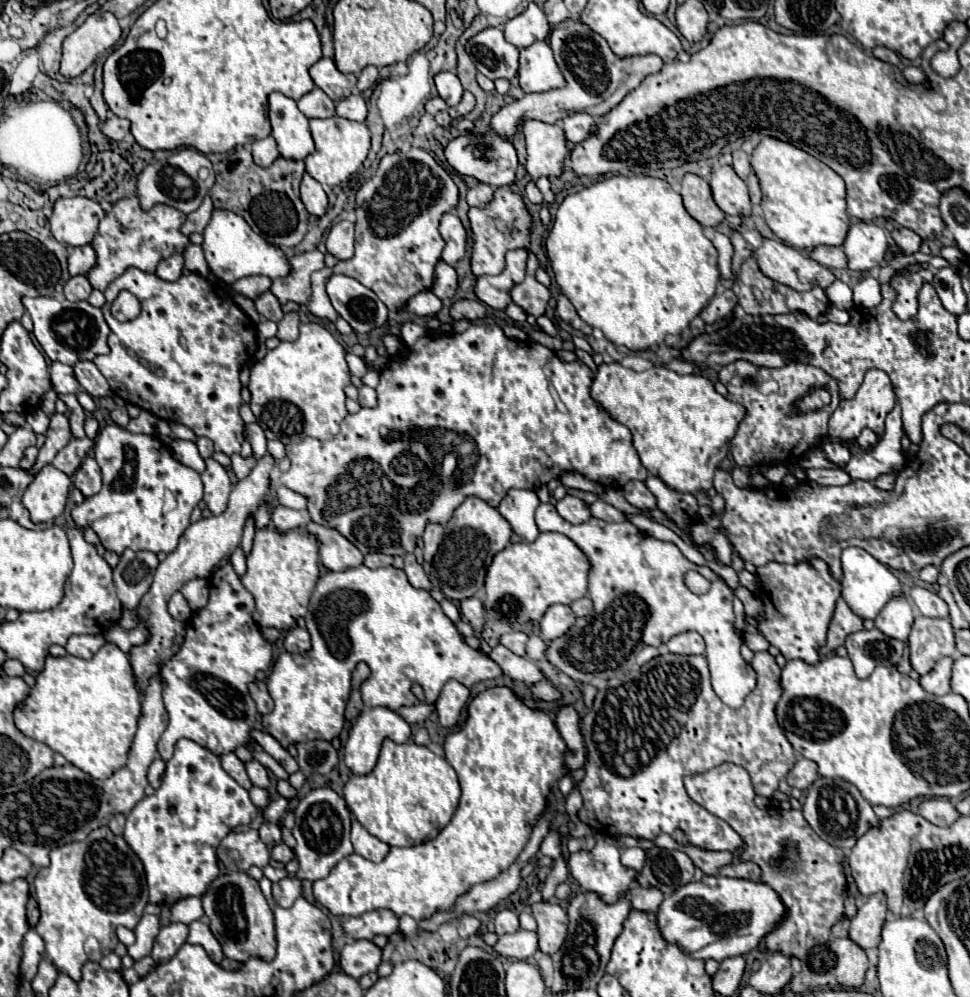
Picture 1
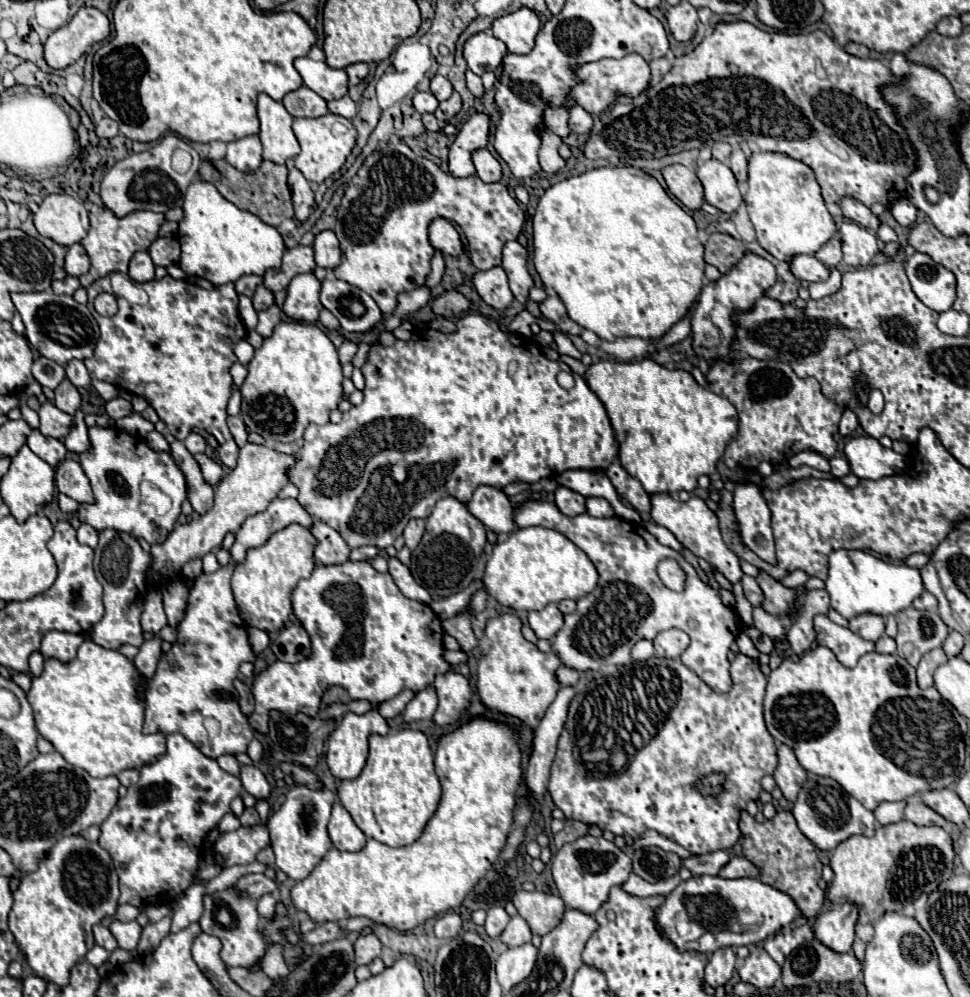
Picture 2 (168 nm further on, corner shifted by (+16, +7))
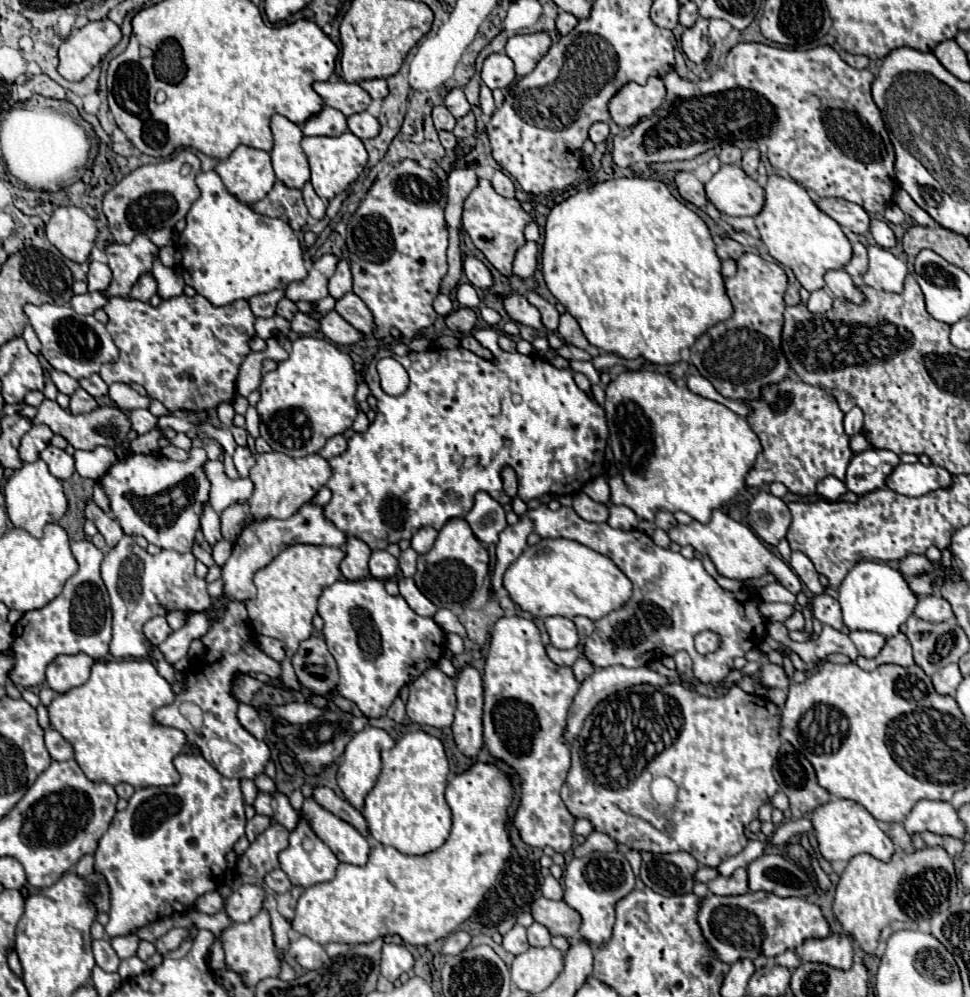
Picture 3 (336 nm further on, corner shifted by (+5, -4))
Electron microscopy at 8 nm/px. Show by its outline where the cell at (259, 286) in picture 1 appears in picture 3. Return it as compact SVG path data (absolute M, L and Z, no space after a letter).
M271 290L271 292L265 292L265 294L255 294L249 298L249 304L251 304L251 310L255 316L273 316L275 314L275 306L277 302L285 296L283 290Z

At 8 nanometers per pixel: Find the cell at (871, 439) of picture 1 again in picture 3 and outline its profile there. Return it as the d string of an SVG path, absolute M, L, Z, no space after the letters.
M853 408L851 412L845 414L845 432L847 436L859 434L863 428L863 412L859 408Z

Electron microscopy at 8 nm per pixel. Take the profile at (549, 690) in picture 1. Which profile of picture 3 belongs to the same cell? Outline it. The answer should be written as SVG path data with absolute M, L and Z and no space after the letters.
M519 616L497 620L483 672L485 744L495 758L505 760L521 774L521 802L515 812L515 826L523 842L537 848L551 846L561 854L571 850L575 822L559 796L571 766L563 728L579 686L571 668L557 666L547 658L539 628L531 620Z

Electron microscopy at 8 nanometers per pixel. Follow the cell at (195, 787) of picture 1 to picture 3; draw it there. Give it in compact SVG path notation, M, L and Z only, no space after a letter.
M181 752L175 762L181 774L179 784L163 788L137 788L129 798L129 806L115 814L109 830L99 840L95 870L105 874L111 888L111 910L105 926L107 936L127 934L145 926L147 922L189 912L199 896L221 886L225 854L245 834L247 818L239 778L223 778L209 762L205 762L203 756L189 752Z

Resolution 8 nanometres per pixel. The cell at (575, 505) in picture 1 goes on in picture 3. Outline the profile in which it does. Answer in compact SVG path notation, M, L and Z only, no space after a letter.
M577 492L573 496L573 510L587 522L605 522L609 512L607 512L607 506L605 504L597 504L593 502L587 494L583 492Z

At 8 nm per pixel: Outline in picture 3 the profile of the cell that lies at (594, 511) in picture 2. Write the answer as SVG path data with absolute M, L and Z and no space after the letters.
M609 504L609 518L607 524L611 524L611 528L619 528L619 530L635 530L639 524L639 518L635 516L635 512L627 506L615 506Z

